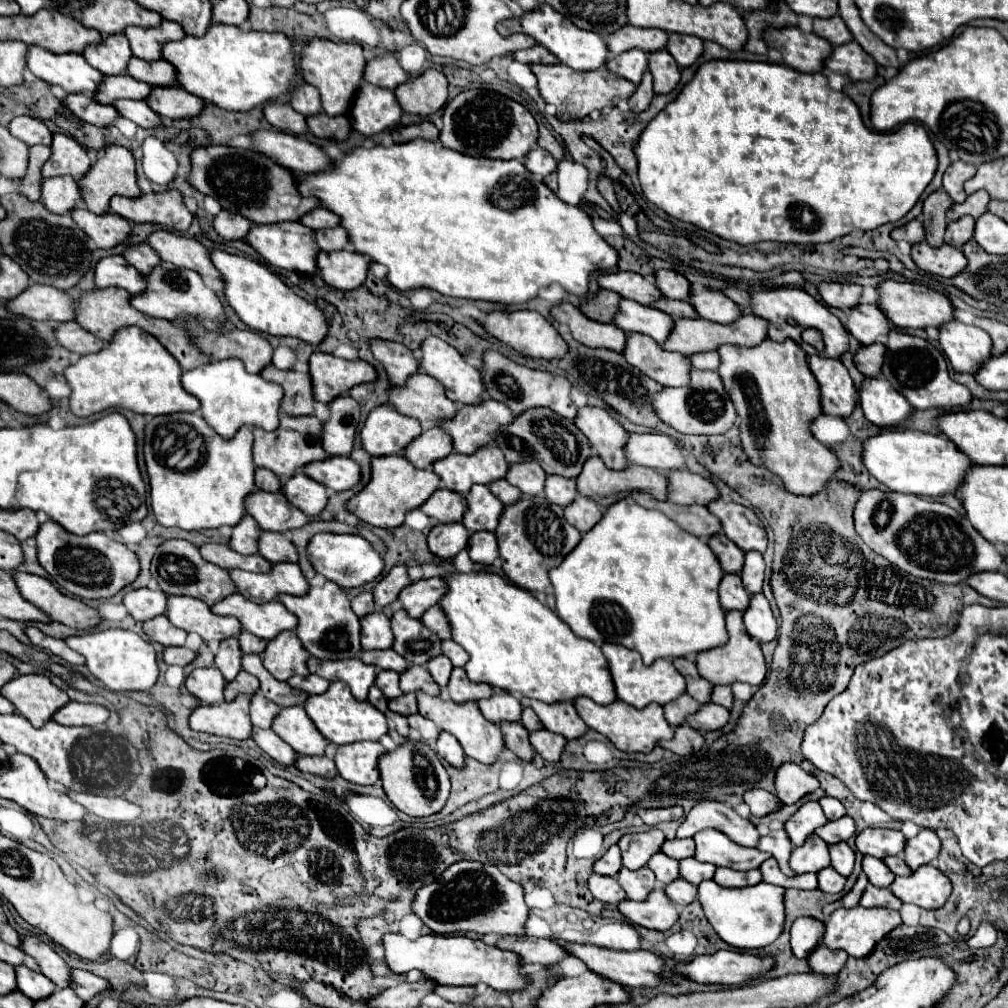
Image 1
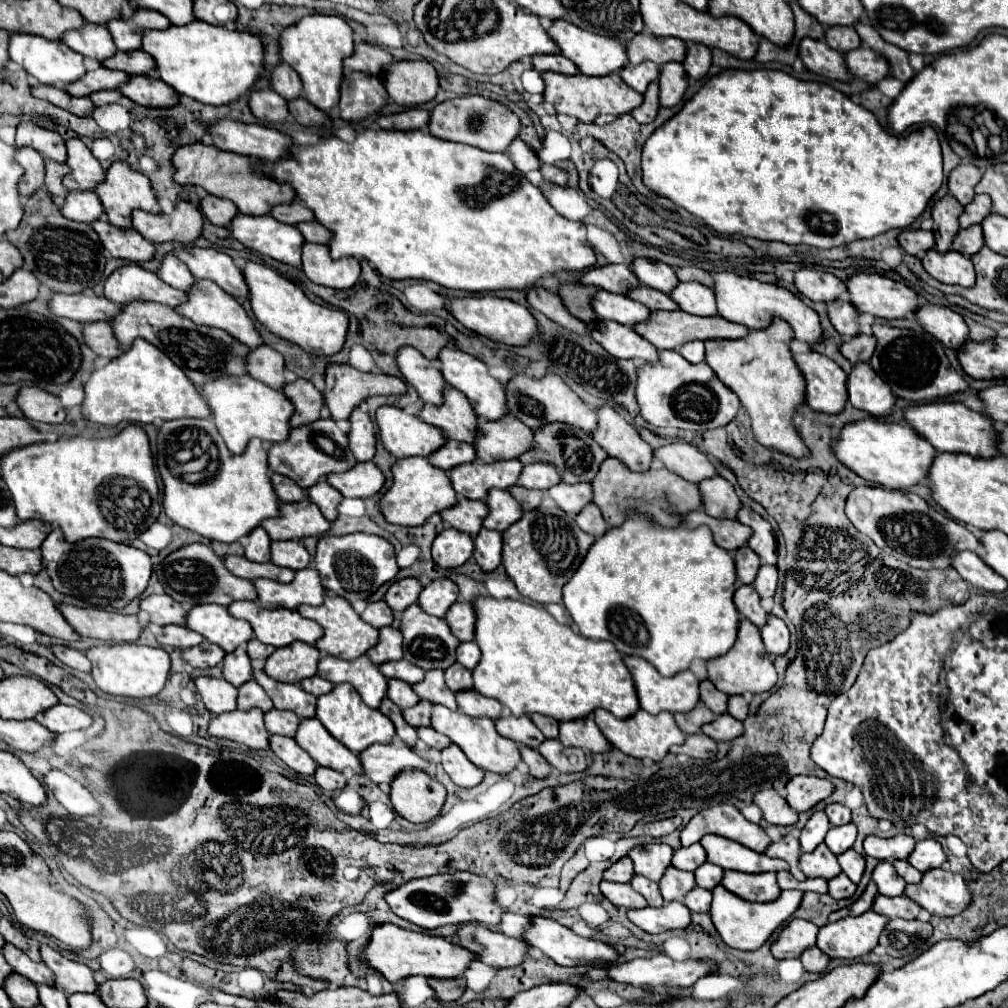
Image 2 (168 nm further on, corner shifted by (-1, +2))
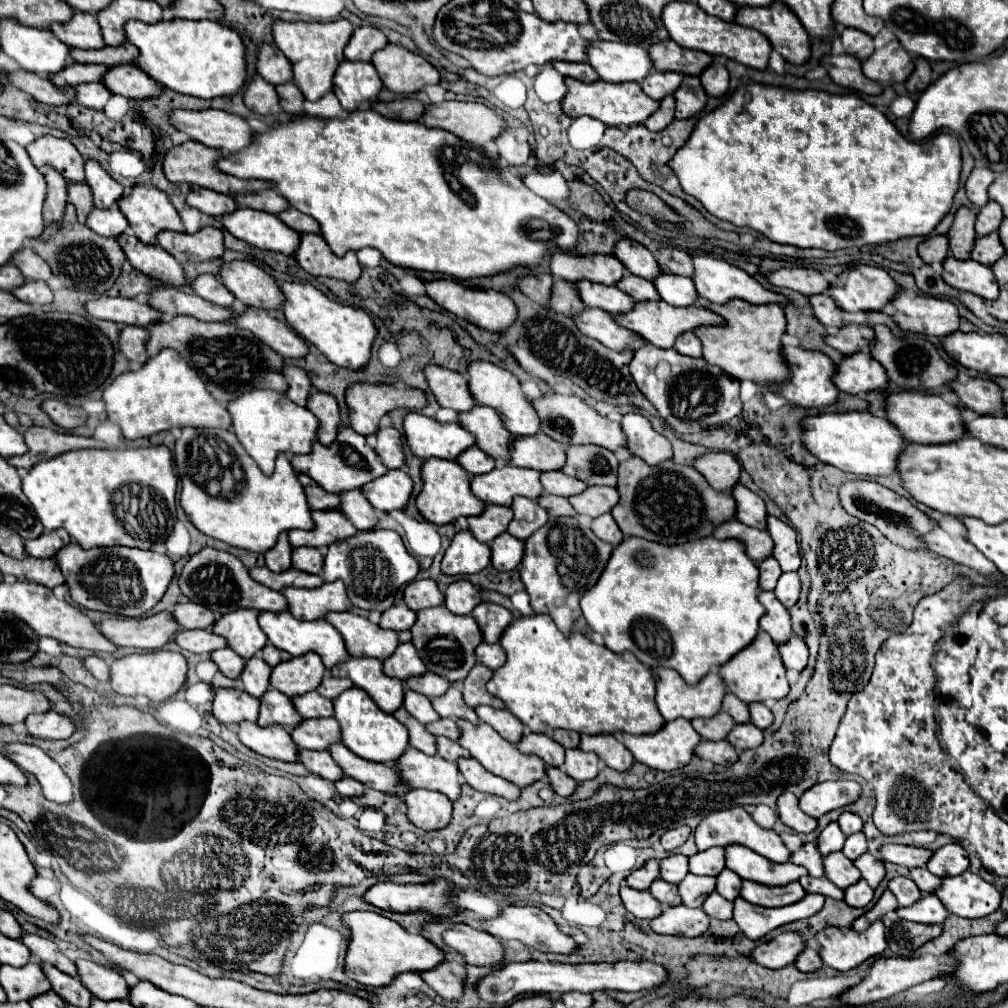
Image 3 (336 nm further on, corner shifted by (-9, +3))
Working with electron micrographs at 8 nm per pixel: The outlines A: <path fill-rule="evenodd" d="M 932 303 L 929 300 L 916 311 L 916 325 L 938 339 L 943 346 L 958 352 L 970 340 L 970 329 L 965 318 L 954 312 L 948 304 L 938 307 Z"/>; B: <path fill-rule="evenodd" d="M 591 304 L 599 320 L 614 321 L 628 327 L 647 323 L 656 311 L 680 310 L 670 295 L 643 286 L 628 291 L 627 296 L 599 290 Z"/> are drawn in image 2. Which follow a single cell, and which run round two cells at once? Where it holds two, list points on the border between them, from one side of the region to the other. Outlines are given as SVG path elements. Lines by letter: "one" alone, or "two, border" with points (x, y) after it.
A: one
B: two, border (626, 296), (641, 302), (652, 312)

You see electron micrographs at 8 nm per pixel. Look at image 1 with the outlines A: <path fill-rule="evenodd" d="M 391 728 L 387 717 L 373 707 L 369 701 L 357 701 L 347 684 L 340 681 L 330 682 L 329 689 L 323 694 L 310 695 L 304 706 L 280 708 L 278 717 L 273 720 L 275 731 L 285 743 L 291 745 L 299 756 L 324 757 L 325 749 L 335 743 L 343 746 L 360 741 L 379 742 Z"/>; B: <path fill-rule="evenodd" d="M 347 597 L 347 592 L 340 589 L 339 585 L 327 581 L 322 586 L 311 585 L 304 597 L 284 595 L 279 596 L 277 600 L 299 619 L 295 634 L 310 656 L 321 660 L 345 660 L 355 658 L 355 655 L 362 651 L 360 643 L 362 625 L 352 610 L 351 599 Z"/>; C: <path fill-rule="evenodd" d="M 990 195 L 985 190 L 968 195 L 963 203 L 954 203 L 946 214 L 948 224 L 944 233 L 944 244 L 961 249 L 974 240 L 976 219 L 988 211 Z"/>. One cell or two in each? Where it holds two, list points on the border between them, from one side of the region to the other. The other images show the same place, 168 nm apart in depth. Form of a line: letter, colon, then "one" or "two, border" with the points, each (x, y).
A: two, border (304, 706), (304, 710), (314, 726), (331, 742)
B: one
C: two, border (975, 220), (970, 215), (964, 215), (960, 219), (948, 222)

